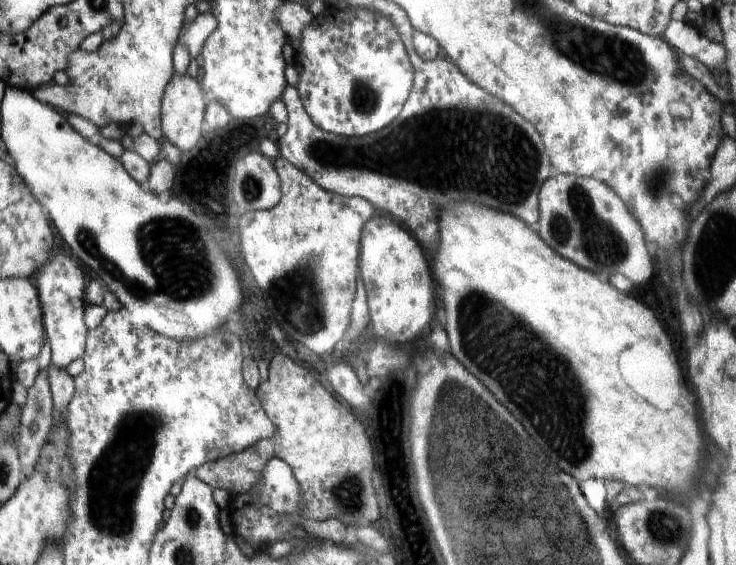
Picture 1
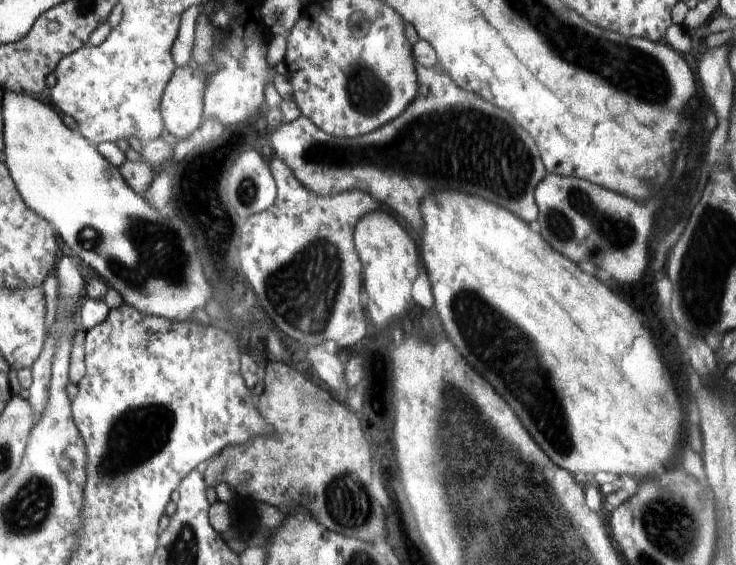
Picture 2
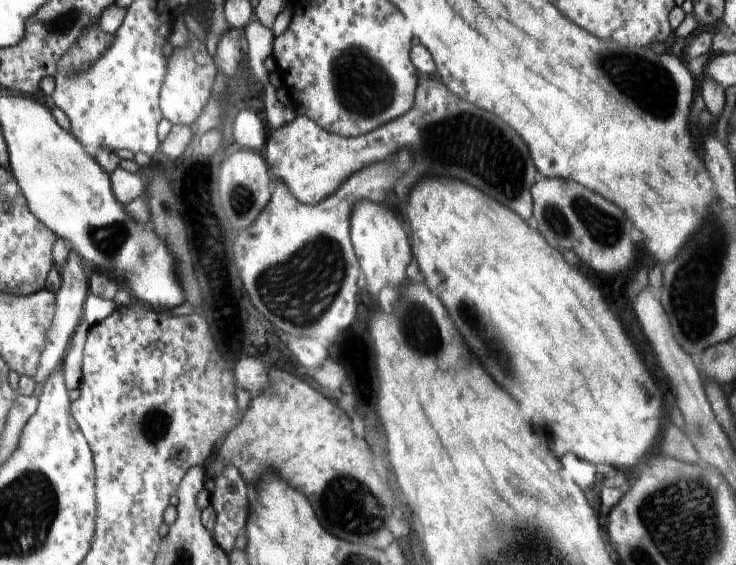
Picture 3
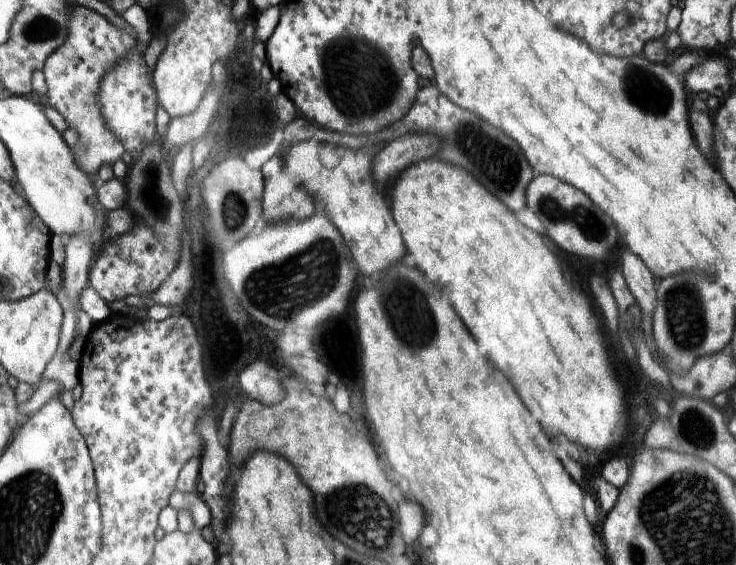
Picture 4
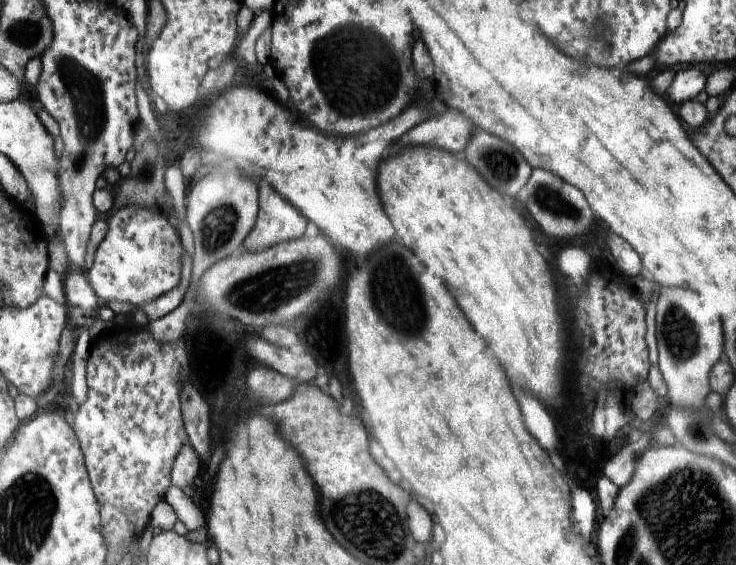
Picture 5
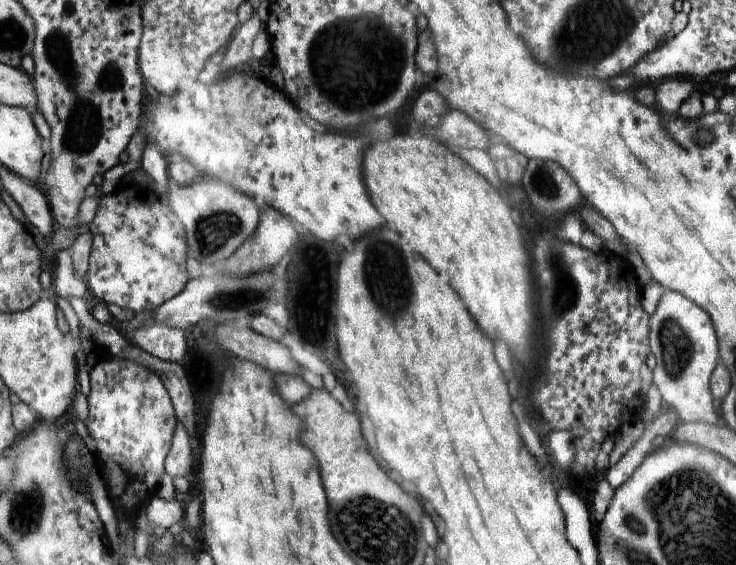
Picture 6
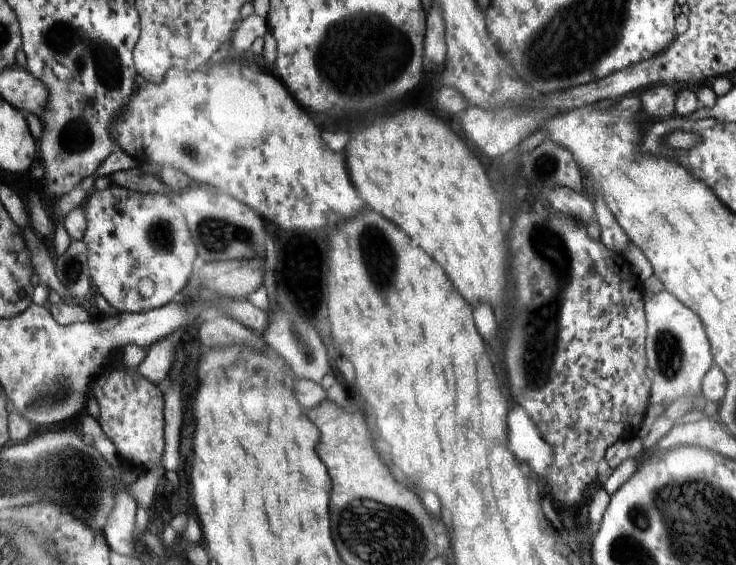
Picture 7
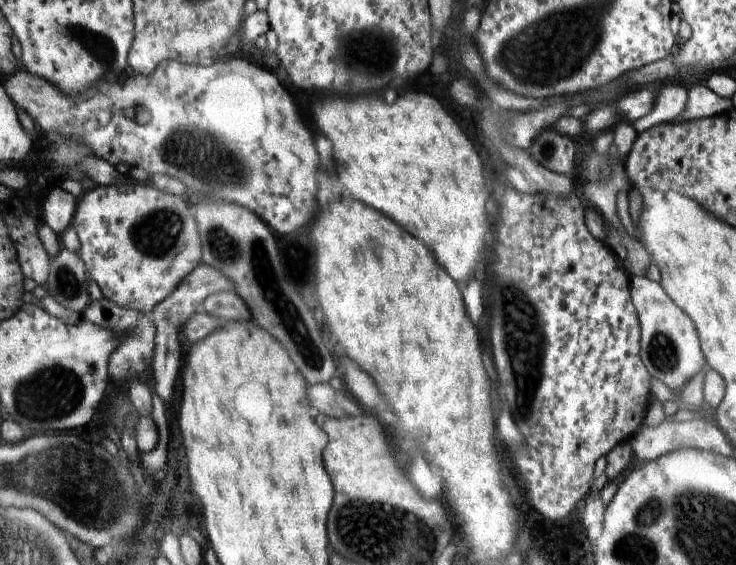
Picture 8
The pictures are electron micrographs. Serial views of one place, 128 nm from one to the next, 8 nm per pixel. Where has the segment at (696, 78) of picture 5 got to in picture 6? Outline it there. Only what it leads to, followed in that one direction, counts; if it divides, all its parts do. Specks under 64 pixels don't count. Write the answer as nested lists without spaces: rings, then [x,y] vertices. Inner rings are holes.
[[[664,80],[656,87],[656,104],[664,115],[675,116],[680,110],[680,105],[693,91],[694,84],[691,80]]]

